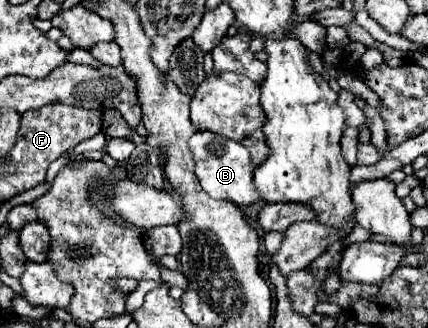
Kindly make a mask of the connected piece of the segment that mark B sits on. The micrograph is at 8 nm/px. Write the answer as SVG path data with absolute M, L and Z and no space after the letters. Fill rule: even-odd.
M197 131L191 139L189 139L189 149L195 161L195 175L203 187L205 193L209 193L209 197L213 199L225 199L231 201L235 205L251 205L257 203L257 191L253 189L253 163L249 157L249 151L237 143L231 141L229 137L221 137L215 135L211 131Z

